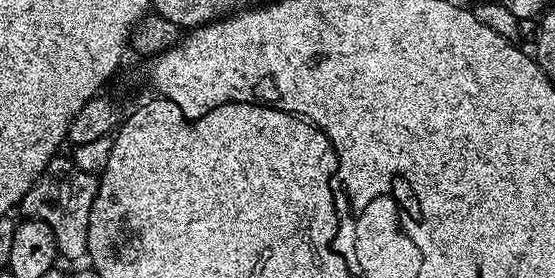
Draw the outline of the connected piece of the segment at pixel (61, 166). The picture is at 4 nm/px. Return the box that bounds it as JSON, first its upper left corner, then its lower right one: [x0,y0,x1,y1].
[19,156,100,259]

